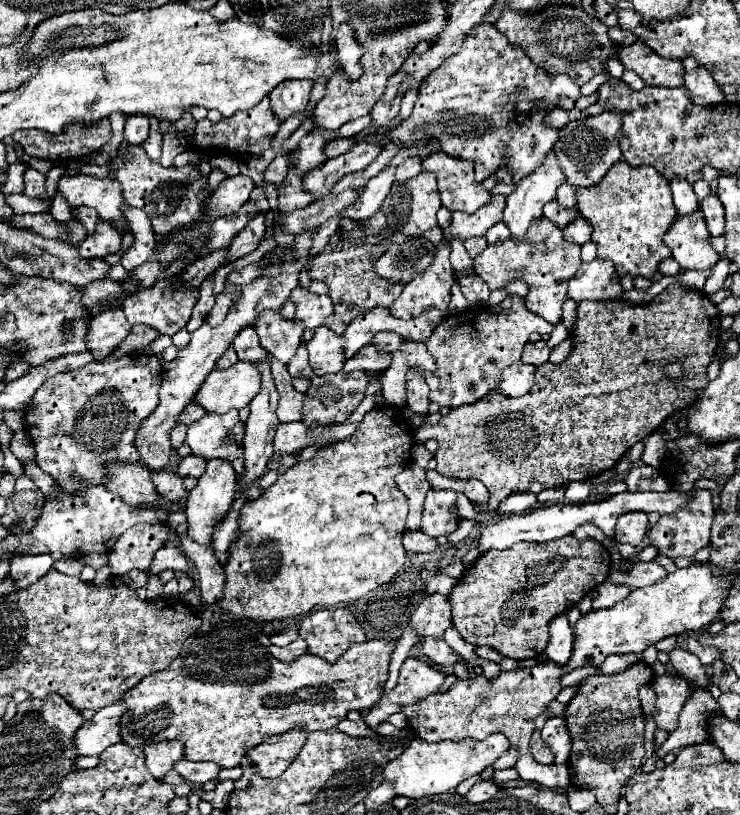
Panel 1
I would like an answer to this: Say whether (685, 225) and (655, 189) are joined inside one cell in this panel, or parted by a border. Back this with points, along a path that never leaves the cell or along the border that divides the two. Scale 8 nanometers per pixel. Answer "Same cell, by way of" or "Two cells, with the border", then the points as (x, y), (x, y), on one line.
Two cells, with the border (671, 257), (671, 250), (664, 244), (663, 237), (679, 215)

